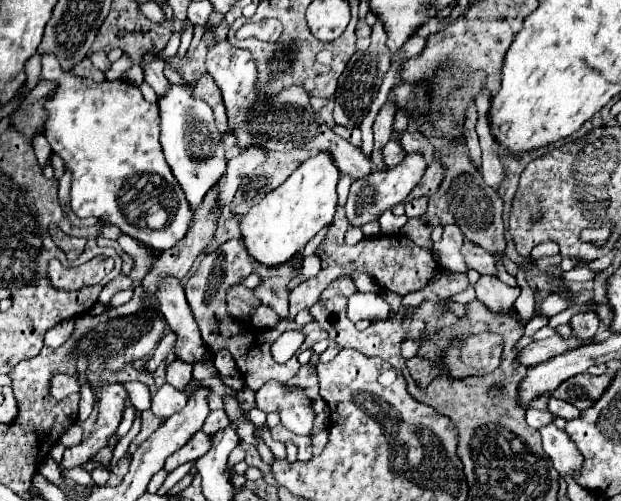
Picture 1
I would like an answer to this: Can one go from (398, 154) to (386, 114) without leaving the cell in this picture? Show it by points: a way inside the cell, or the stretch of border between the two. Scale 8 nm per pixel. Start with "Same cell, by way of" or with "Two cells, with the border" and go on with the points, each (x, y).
Two cells, with the border (387, 168), (387, 165), (384, 165), (382, 159), (382, 149), (384, 148), (384, 145), (386, 145), (386, 143), (389, 143), (391, 140)

